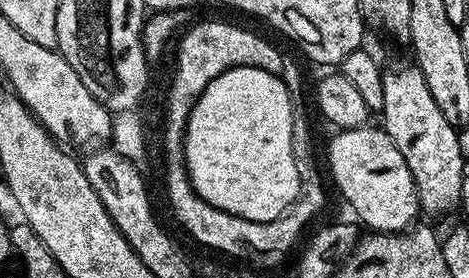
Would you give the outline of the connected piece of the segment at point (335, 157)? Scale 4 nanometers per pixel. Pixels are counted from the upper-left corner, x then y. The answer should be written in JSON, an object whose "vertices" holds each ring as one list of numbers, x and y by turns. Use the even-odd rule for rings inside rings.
{"vertices":[[370,127,343,128,333,133,335,136,328,148,332,178,364,226,366,224,380,234,405,232,420,216,412,170,408,168,404,154,396,150,396,142,392,142,390,135,381,127]]}

